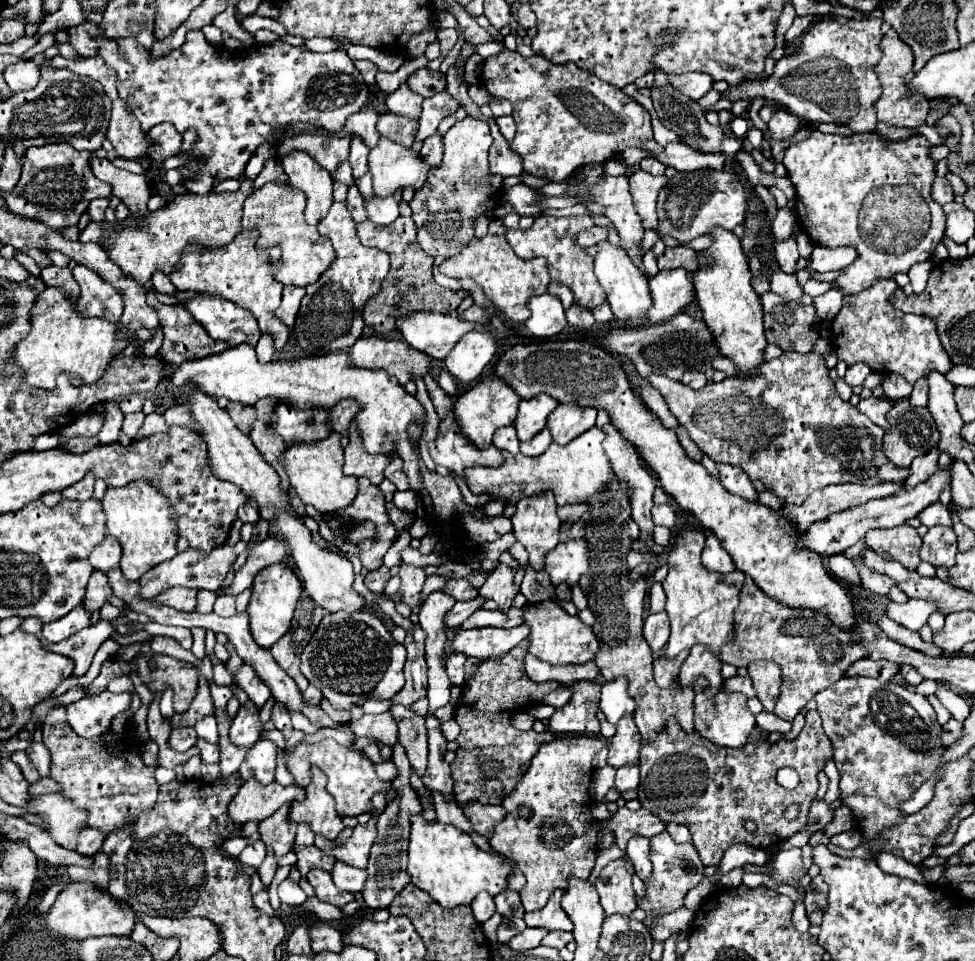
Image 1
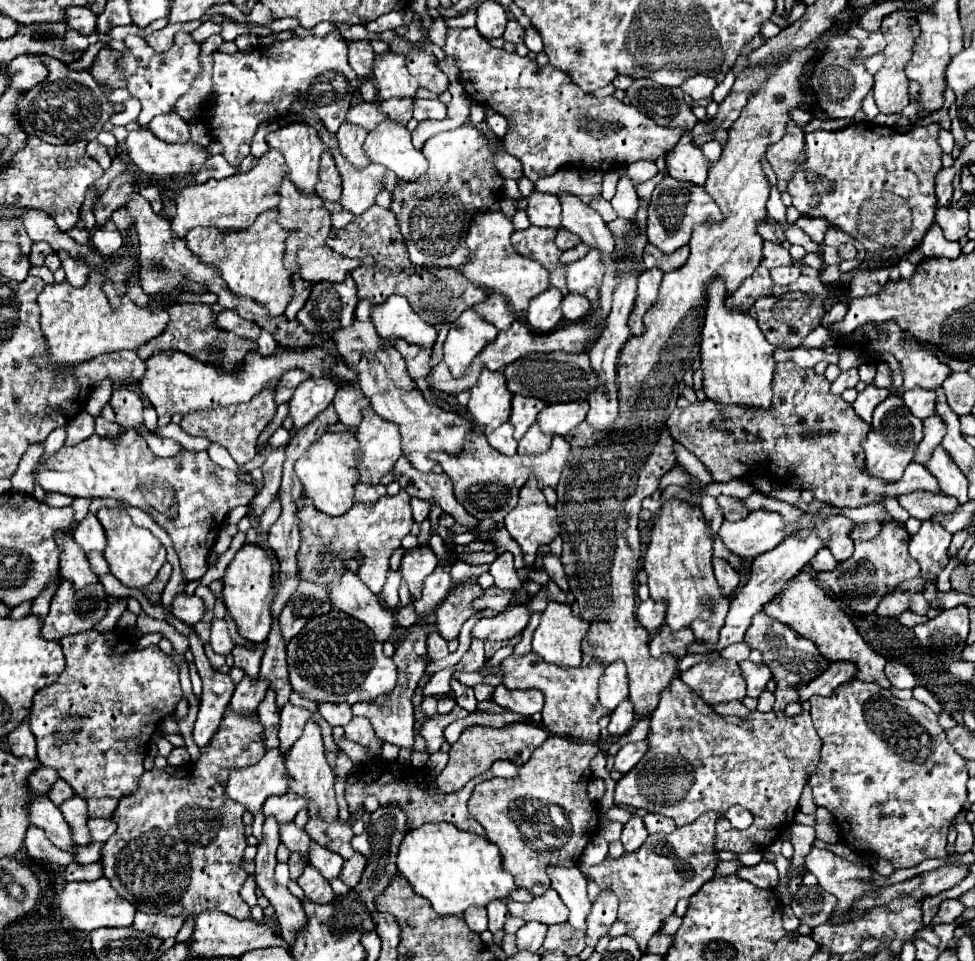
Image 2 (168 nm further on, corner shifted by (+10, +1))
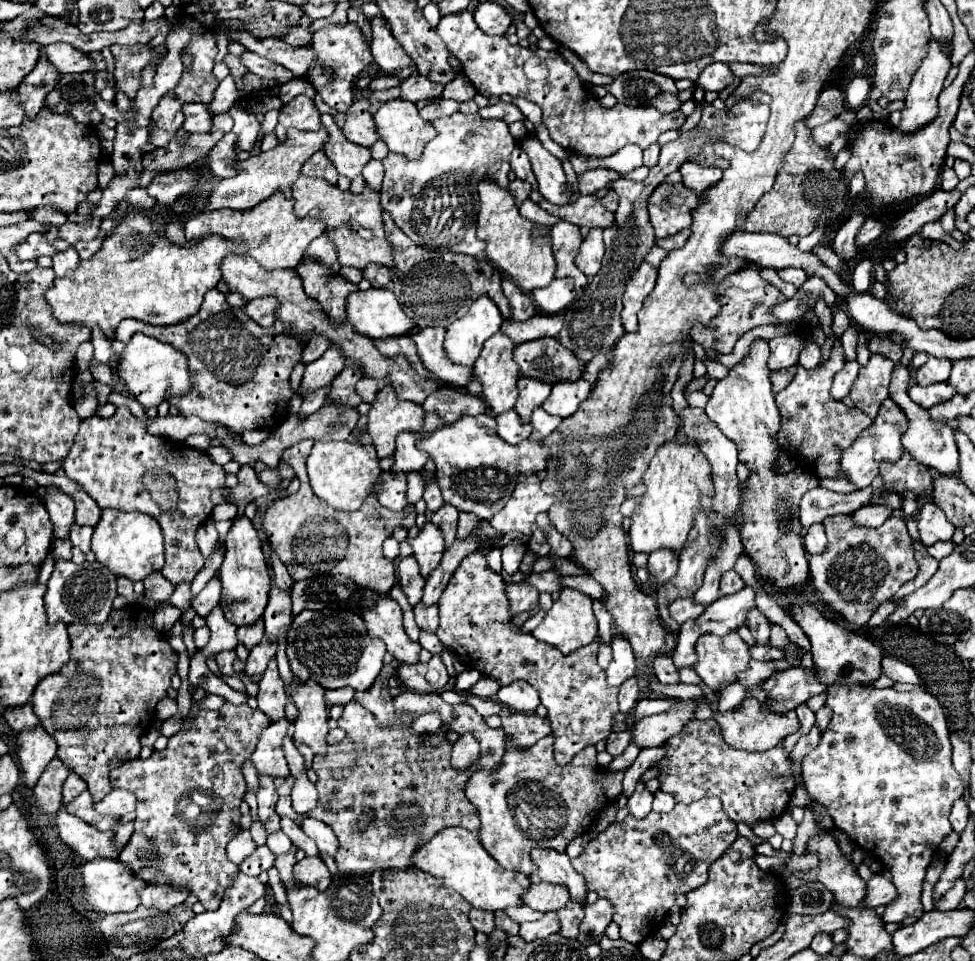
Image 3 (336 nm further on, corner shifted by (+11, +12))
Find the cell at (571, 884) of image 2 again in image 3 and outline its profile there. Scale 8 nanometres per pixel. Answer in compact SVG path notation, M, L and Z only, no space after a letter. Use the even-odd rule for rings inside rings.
M534 847L530 851L530 857L532 857L534 865L538 867L529 877L531 883L540 883L540 881L564 883L564 885L568 885L572 899L578 903L584 903L584 897L586 897L584 877L570 865L570 859L566 853Z

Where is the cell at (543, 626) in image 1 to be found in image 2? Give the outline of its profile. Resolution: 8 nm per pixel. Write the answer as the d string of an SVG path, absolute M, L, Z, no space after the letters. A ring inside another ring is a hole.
M549 602L533 634L533 652L557 666L581 664L581 640L589 624L571 614L571 606Z

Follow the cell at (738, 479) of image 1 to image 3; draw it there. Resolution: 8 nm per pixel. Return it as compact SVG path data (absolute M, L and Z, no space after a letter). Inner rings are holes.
M884 485L880 491L866 487L852 493L834 493L816 487L804 493L800 501L800 521L804 527L810 527L812 523L822 523L828 515L850 515L866 505L872 505L876 497L884 497L886 493L894 493L894 489L890 485Z

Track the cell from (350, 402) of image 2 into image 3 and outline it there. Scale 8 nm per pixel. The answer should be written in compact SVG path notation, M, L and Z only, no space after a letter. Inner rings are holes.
M364 377L364 379L360 379L360 383L356 385L356 391L362 395L364 401L372 403L372 399L376 399L376 393L382 391L388 383L390 383L388 377L384 377L384 379L368 379L368 377Z

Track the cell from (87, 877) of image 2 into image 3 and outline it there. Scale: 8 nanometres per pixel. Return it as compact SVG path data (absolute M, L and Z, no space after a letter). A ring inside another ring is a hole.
M124 823L116 829L116 845L126 845L128 843L128 837L134 833L134 823Z

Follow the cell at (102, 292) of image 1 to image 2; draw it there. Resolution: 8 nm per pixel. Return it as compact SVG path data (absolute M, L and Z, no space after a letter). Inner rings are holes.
M59 254L63 270L65 270L65 278L69 284L85 284L87 282L87 274L85 274L85 264L71 260L67 254Z

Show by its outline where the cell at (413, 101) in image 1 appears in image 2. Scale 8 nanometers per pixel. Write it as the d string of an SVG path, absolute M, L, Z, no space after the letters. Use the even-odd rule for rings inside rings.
M385 52L377 58L373 78L381 100L389 98L415 98L417 80L405 68L405 56Z

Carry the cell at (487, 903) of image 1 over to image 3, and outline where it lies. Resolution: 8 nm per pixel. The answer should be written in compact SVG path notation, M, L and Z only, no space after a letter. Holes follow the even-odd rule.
M472 909L470 911L470 923L476 931L490 935L494 931L494 913L482 911L482 909Z

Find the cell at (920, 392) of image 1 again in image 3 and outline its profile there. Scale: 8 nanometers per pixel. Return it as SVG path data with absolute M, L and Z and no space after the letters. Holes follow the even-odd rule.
M948 381L944 383L934 383L928 387L920 387L920 385L912 385L910 387L910 397L922 405L924 409L930 409L938 403L944 403L948 399L952 399L956 395L956 387L952 387Z

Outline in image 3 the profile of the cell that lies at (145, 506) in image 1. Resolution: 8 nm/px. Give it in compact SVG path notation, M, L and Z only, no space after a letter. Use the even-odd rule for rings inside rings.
M102 511L102 517L92 535L92 553L96 555L96 561L108 567L114 575L128 577L130 581L142 581L146 575L160 571L164 565L164 543L160 525L150 515L138 511Z

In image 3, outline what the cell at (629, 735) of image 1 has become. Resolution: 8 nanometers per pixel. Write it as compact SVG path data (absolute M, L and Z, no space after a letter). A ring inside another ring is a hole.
M630 677L626 683L622 683L620 687L620 695L618 695L618 703L620 703L620 711L622 713L630 713L638 701L638 693L640 693L640 685L636 677Z

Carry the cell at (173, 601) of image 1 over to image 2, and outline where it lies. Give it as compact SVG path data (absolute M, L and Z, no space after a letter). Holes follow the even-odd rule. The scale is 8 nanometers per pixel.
M179 592L175 594L175 598L171 600L169 604L169 610L173 612L175 618L179 618L181 622L193 626L201 620L203 612L205 612L205 604L199 596L195 594L185 594L185 592Z

